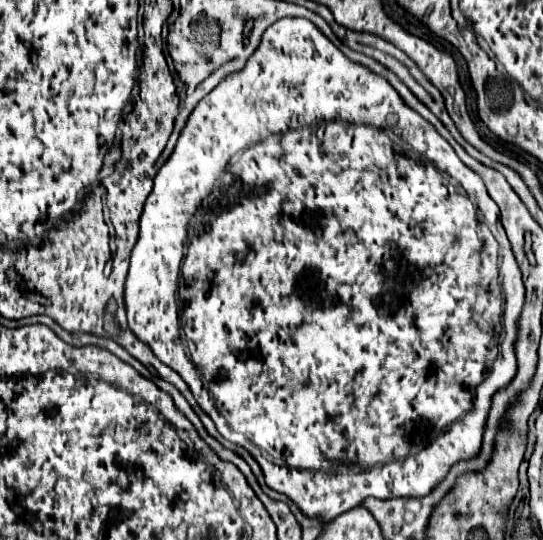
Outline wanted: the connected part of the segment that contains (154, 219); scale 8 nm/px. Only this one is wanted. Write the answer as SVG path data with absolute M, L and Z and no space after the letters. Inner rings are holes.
M284 17L272 23L268 31L264 31L260 47L250 55L244 69L224 77L222 83L214 87L196 105L196 109L188 117L186 127L182 129L174 153L154 177L154 189L144 205L144 213L140 219L140 235L132 249L130 271L126 277L124 303L128 313L128 327L142 343L152 347L154 355L164 365L174 369L186 381L198 405L202 407L202 411L208 413L208 417L214 421L216 429L224 439L232 443L236 443L236 435L248 439L246 449L262 467L266 485L270 489L288 495L306 517L318 519L320 523L328 523L340 513L362 505L368 497L424 497L440 481L444 481L454 463L458 463L460 459L474 459L480 453L484 423L488 419L492 395L508 387L508 383L512 383L512 379L516 377L518 363L514 345L518 335L520 311L524 307L522 275L512 255L510 243L506 235L502 235L502 231L504 229L500 225L500 211L488 195L480 175L476 175L476 171L460 163L450 143L438 131L432 131L432 127L428 127L428 121L408 107L400 96L396 95L396 89L388 85L382 75L376 75L374 71L368 71L368 67L358 67L358 63L350 61L328 37L322 35L322 31L312 21L300 17ZM322 119L344 119L348 123L316 123ZM388 131L392 131L398 137L402 135L402 139L416 147L426 159L422 155L416 157L412 155L412 151L406 151L400 143L394 143ZM446 173L452 179L456 179L466 193L462 193ZM488 227L492 231L500 231L500 269L498 243ZM424 425L428 427L428 441L424 445L426 449L422 447L424 437L420 437L420 429Z

